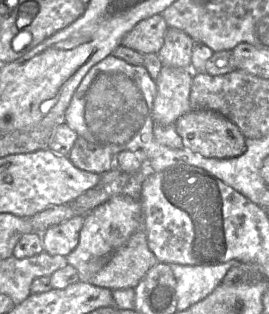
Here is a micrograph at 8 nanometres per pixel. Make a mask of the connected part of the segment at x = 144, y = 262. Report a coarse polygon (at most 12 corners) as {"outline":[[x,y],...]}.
{"outline":[[142,228],[89,283],[135,289],[159,261]]}

